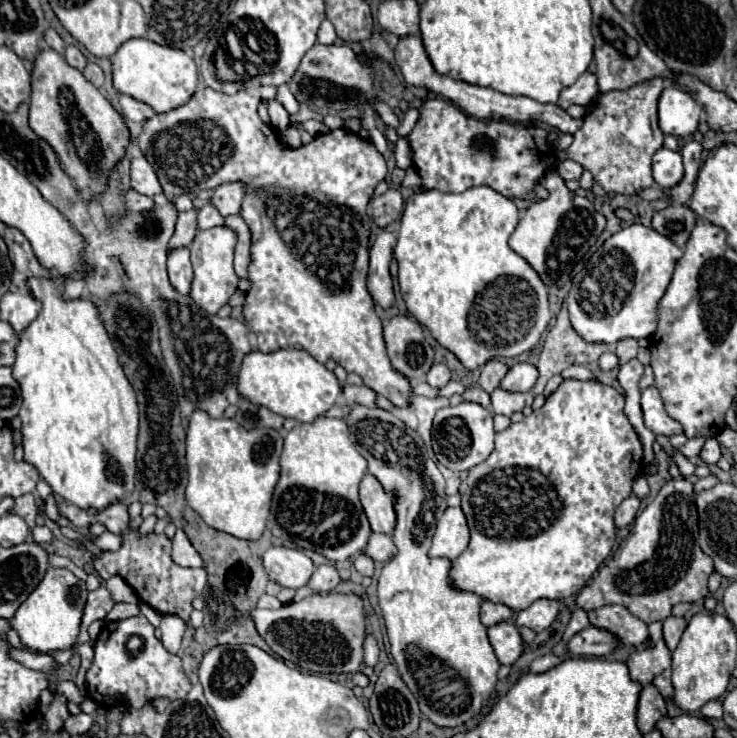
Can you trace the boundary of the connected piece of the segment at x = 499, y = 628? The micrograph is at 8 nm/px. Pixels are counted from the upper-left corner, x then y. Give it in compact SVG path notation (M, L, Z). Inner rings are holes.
M500 622L488 628L490 644L500 660L500 664L514 664L522 654L522 638L512 622Z

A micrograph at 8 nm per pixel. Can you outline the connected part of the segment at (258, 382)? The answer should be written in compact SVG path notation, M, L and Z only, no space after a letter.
M276 350L270 354L250 352L242 362L238 390L244 398L258 406L266 406L274 414L294 418L298 422L314 422L324 416L342 394L342 384L322 362L314 360L306 350Z

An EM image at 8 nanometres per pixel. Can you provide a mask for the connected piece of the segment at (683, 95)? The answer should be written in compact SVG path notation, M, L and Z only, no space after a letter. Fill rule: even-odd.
M668 86L662 90L658 100L660 130L676 138L690 138L696 132L702 108L698 102L678 86Z

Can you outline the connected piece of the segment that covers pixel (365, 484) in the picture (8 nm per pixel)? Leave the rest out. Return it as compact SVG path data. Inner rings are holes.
M364 474L360 482L360 500L372 530L392 534L396 528L396 496L386 492L372 474Z

